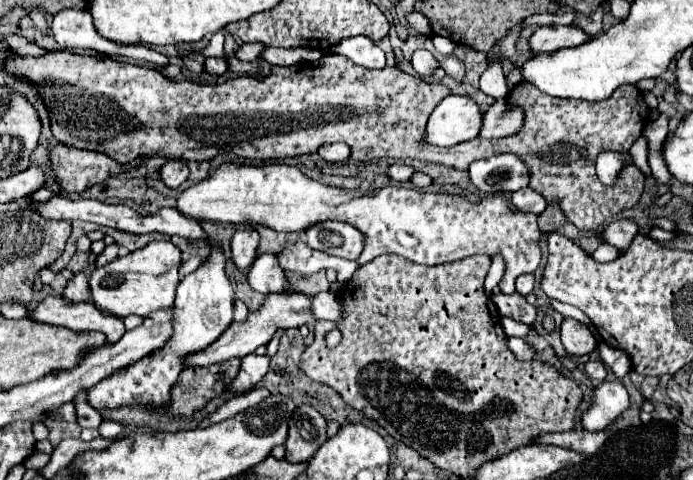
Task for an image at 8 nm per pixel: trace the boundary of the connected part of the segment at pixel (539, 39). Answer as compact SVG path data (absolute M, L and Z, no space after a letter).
M550 25L536 29L536 33L530 37L530 47L534 53L552 53L556 49L582 45L588 39L590 35L576 25L568 25L568 27Z

